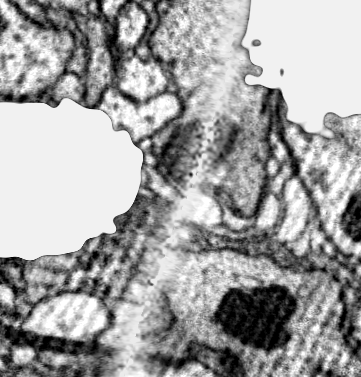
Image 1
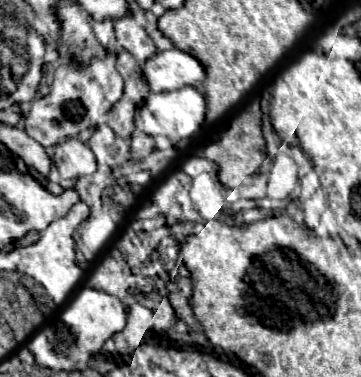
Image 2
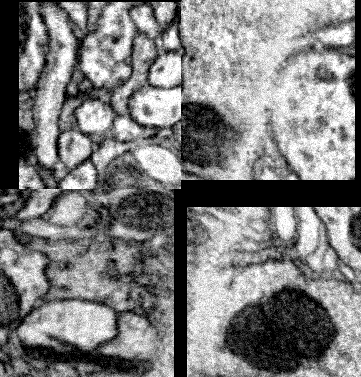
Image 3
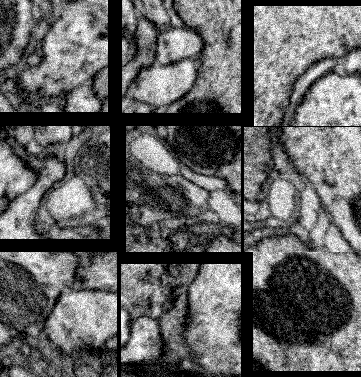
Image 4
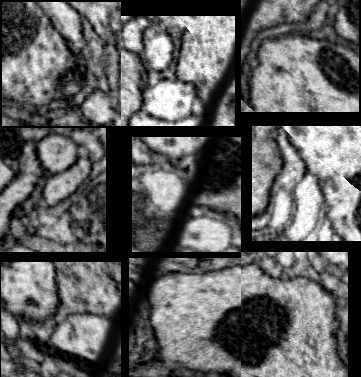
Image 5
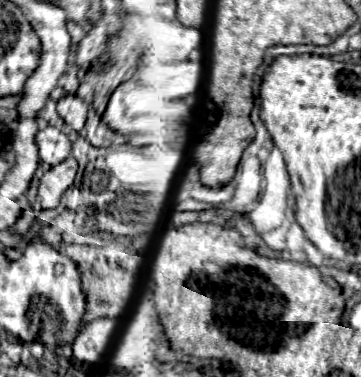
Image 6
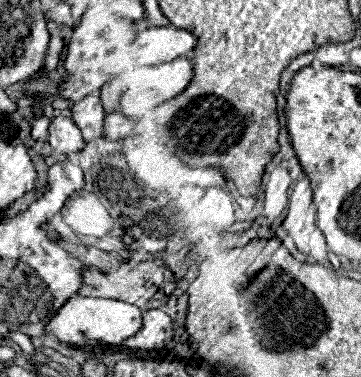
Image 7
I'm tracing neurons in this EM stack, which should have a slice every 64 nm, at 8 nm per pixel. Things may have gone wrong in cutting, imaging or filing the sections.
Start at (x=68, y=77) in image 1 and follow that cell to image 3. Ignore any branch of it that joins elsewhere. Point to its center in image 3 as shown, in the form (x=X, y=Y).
(x=93, y=117)

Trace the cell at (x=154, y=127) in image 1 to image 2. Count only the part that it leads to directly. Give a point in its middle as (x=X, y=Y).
(x=175, y=116)

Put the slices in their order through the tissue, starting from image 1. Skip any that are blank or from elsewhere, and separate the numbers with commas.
1, 5, 6, 3, 7, 4, 2

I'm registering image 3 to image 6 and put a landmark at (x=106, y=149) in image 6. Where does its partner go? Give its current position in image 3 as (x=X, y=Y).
(x=128, y=144)

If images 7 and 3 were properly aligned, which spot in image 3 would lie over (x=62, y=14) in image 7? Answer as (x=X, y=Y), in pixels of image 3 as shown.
(x=68, y=17)

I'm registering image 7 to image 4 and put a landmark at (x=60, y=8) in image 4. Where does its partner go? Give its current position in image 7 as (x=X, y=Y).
(x=74, y=25)

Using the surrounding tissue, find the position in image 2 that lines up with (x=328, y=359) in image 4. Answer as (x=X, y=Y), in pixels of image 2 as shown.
(x=306, y=351)

